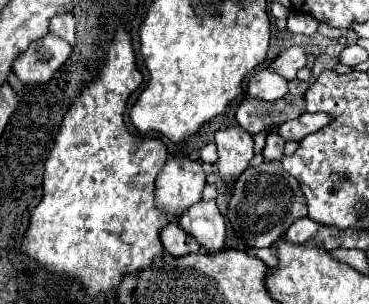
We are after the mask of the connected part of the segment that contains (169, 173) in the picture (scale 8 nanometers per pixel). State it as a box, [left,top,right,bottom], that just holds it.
[155,155,205,217]

